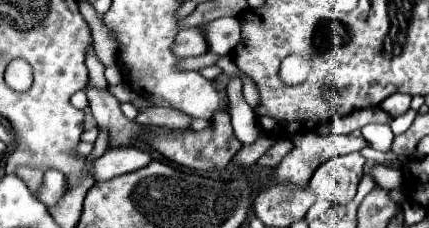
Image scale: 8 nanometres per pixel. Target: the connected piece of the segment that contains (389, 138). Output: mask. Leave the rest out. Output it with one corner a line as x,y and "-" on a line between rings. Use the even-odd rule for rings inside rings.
365,125
361,129
363,139
369,143
371,149
377,151
391,151
391,143
393,143
393,133
389,129
389,125

